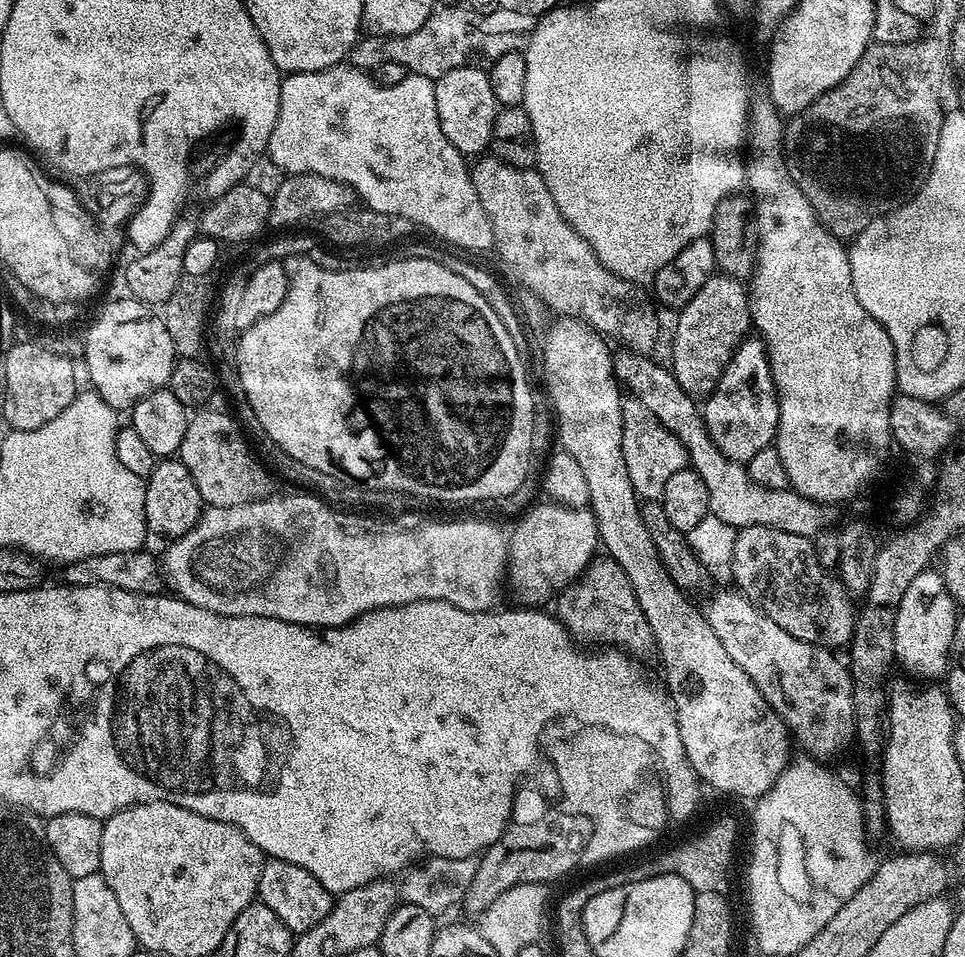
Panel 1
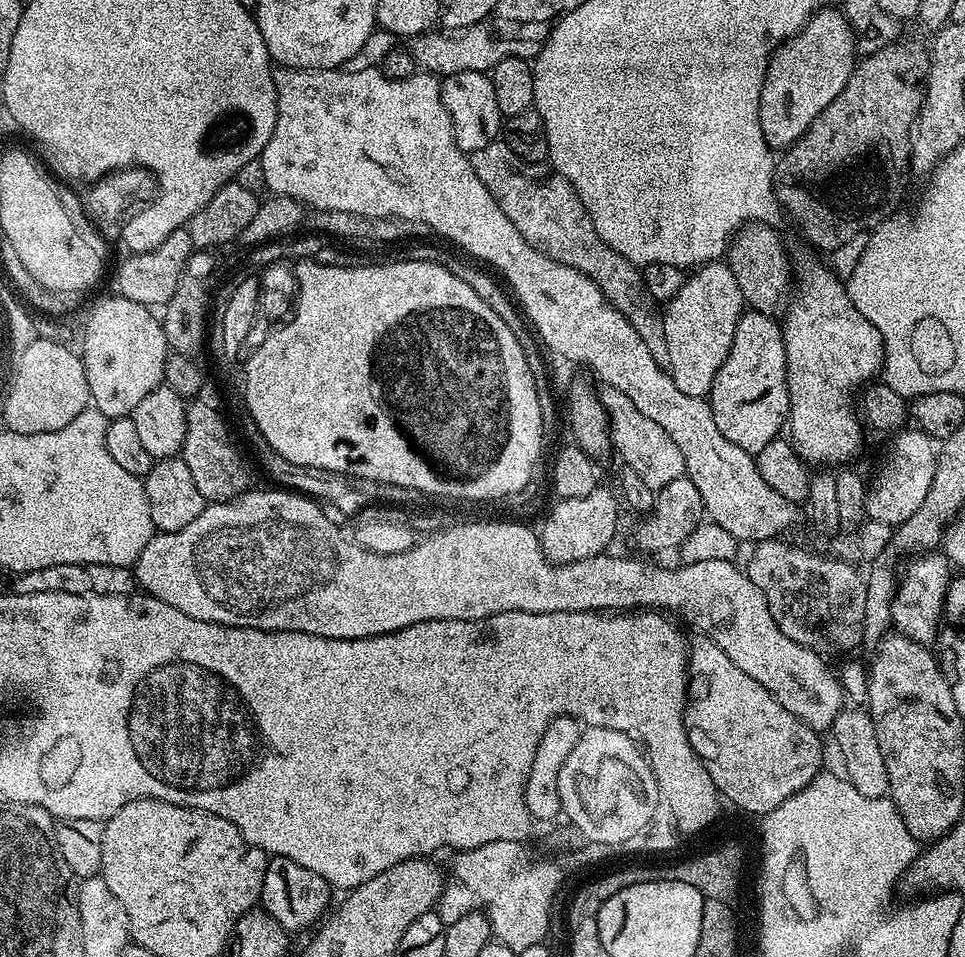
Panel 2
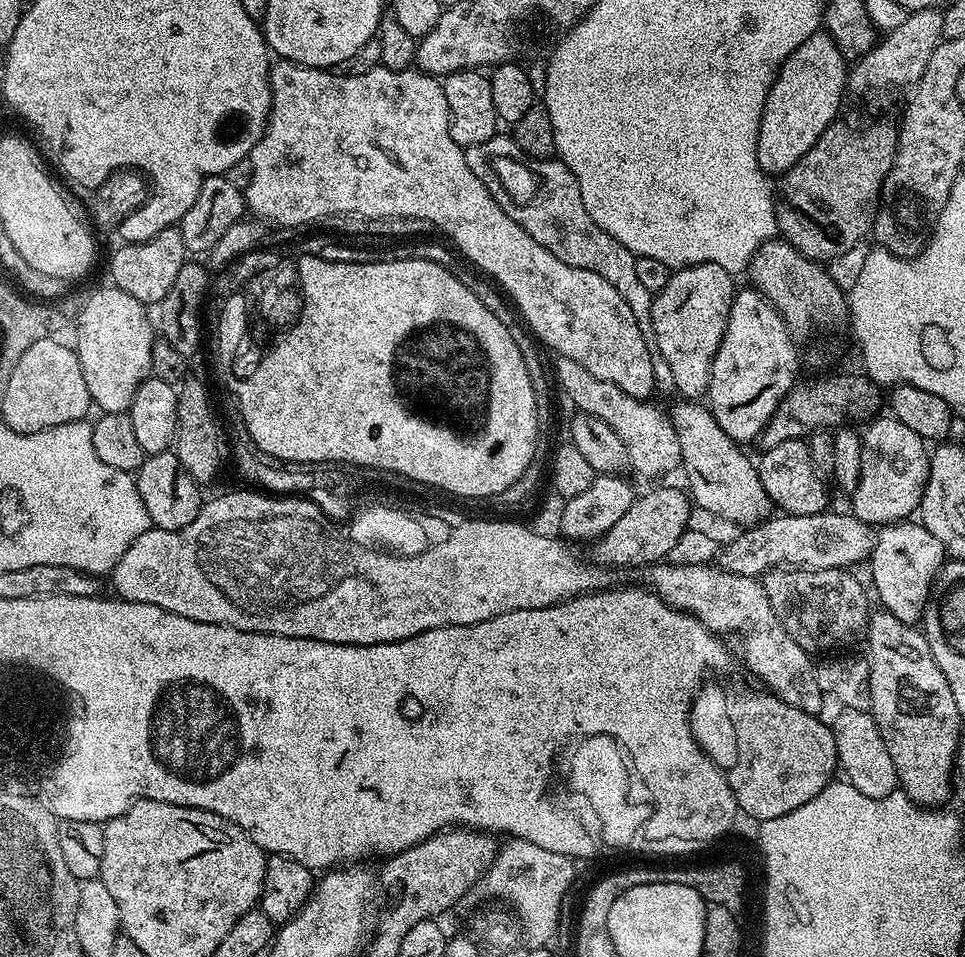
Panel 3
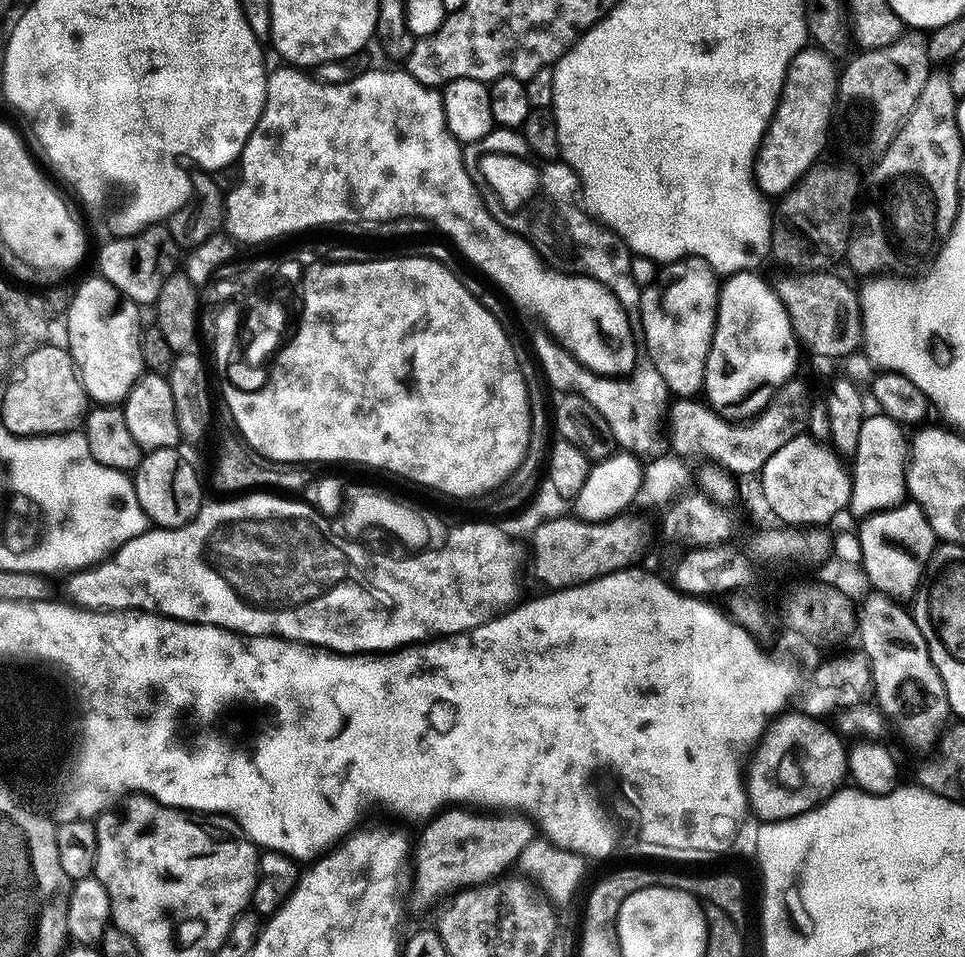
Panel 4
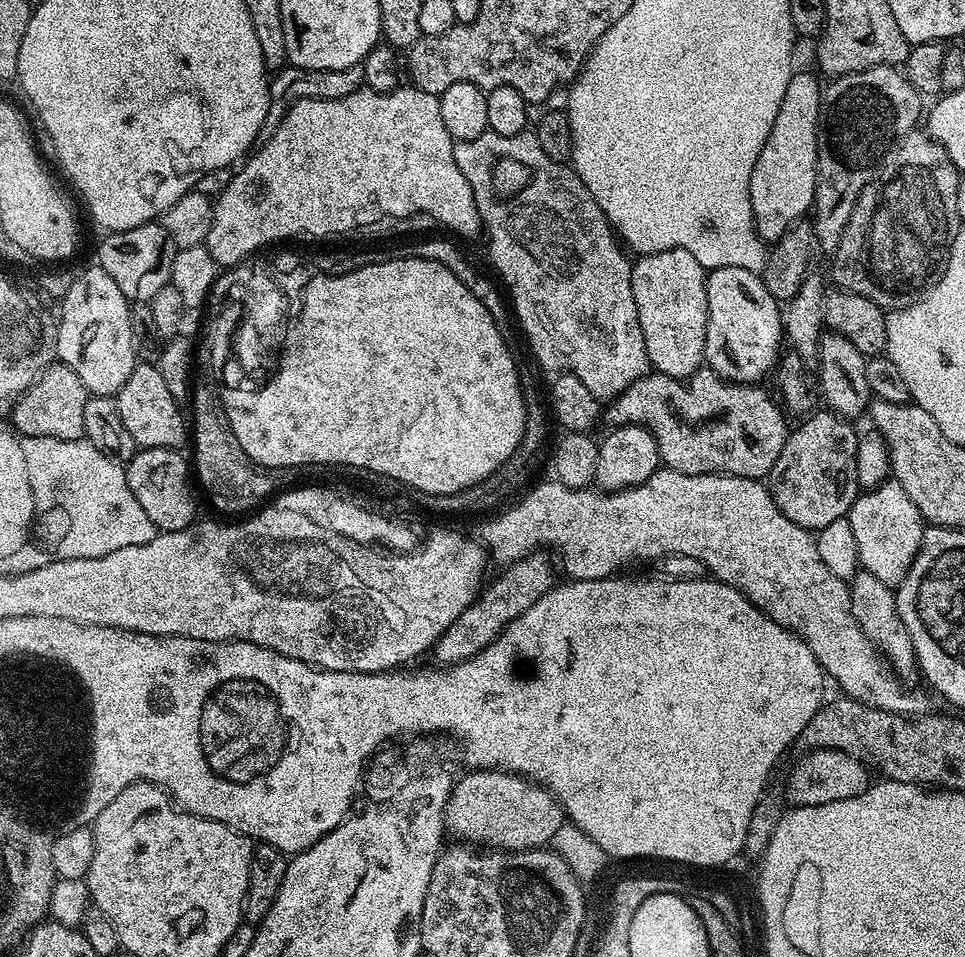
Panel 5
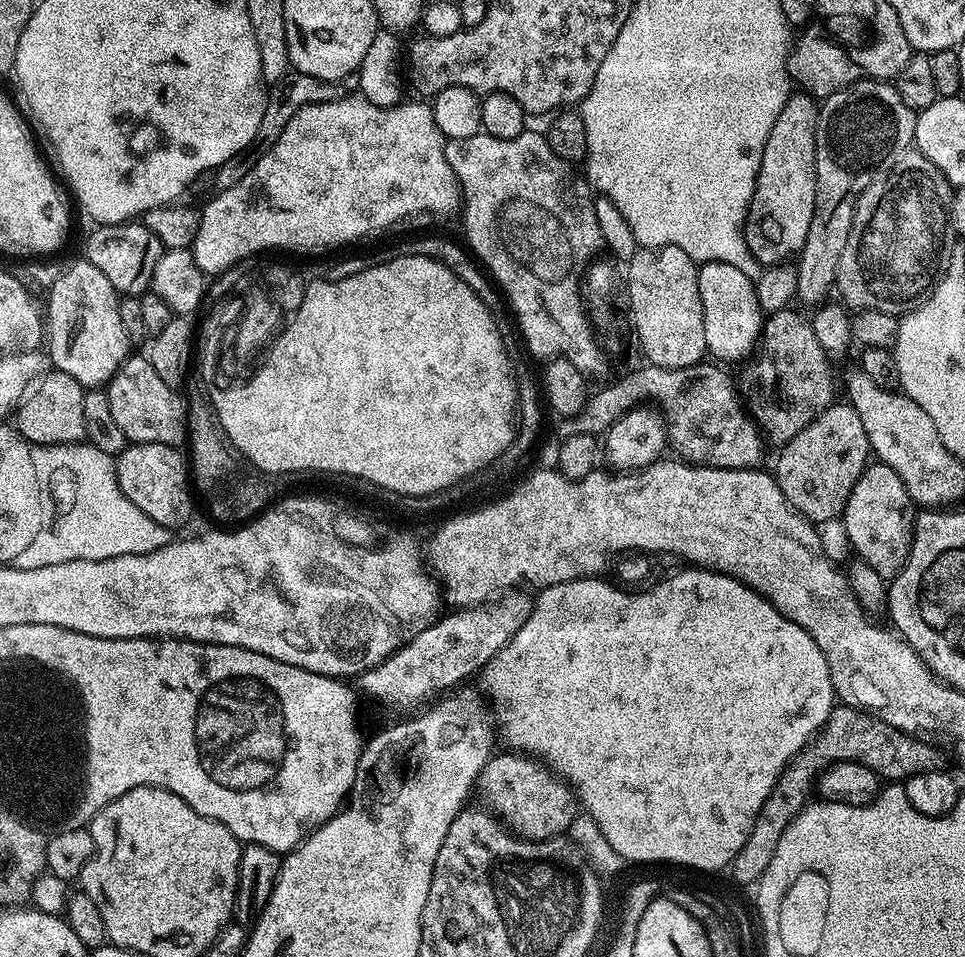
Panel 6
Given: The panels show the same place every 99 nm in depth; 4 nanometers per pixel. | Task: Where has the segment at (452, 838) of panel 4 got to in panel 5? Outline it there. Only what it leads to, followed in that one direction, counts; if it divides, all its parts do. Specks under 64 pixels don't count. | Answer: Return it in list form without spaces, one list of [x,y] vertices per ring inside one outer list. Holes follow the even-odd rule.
[[[468,770],[465,776],[455,781],[450,798],[446,802],[446,810],[444,811],[444,827],[449,837],[455,838],[460,842],[467,842],[469,845],[487,846],[492,850],[503,850],[505,852],[521,852],[527,848],[543,848],[551,845],[551,840],[561,835],[562,829],[566,823],[564,809],[559,800],[548,791],[542,784],[535,783],[526,776],[518,776],[515,772],[501,772],[499,770]]]

